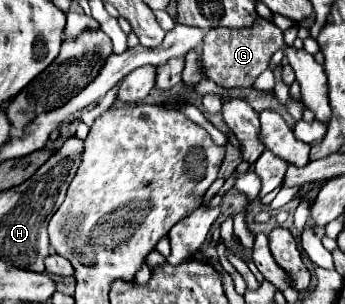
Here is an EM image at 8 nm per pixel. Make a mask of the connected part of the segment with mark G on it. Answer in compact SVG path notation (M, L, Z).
M257 17L253 29L211 29L203 41L201 67L205 77L219 87L251 87L267 69L269 59L277 49L283 49L283 31L271 21Z

